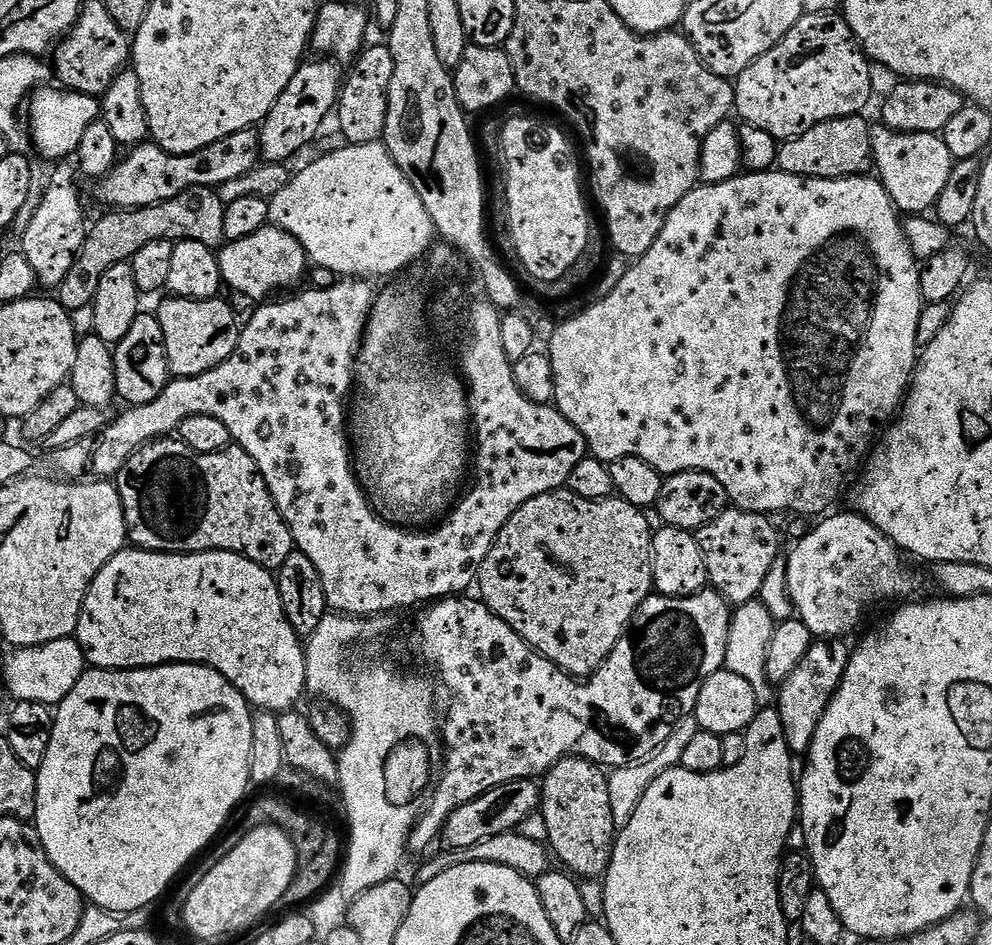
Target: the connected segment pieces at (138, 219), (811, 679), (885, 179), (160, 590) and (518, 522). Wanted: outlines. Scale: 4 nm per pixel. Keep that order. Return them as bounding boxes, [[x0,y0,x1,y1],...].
[[59,188,225,313],[774,638,850,754],[872,126,954,214],[90,547,306,714],[478,490,654,678]]

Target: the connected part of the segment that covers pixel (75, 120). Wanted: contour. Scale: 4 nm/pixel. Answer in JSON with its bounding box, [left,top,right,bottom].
[26,86,102,162]

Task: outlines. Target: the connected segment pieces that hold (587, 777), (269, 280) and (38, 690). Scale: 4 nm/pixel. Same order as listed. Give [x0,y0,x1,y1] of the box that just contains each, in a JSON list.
[[538,756,617,881],[218,226,310,302],[4,637,88,707]]

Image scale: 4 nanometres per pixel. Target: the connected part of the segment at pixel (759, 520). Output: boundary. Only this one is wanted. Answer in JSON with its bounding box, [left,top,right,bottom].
[694,506,781,606]

